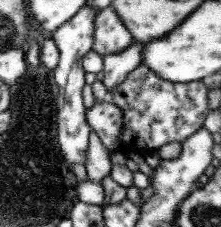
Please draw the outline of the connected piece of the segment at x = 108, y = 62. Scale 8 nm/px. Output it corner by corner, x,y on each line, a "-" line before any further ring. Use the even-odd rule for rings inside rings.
134,41
126,49
102,57
102,61
104,61
104,67
102,67
104,79
102,79
102,83
108,91
112,91
116,85
124,83
126,75
142,65
142,51
144,51
144,43

